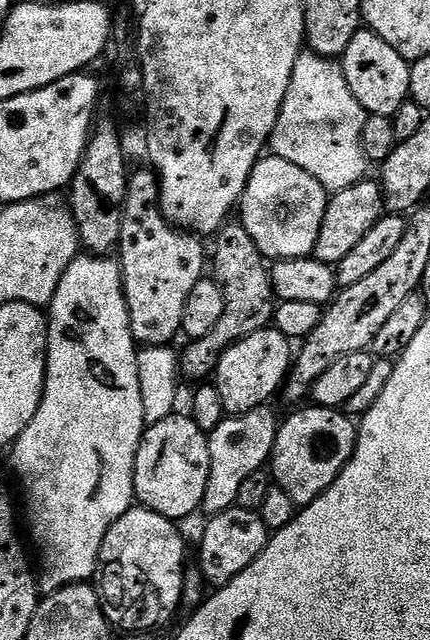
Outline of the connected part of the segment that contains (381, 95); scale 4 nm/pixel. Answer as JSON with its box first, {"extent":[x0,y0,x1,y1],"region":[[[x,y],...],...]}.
{"extent":[341,27,411,118],"region":[[[366,27],[360,28],[359,33],[353,35],[353,43],[349,43],[349,47],[343,53],[341,64],[345,79],[357,99],[357,103],[361,103],[361,107],[367,114],[385,115],[392,118],[397,111],[397,107],[401,107],[401,103],[409,100],[411,65],[397,51],[393,51],[393,47],[389,47],[389,43],[385,43],[385,39],[381,39],[370,29]]]}

